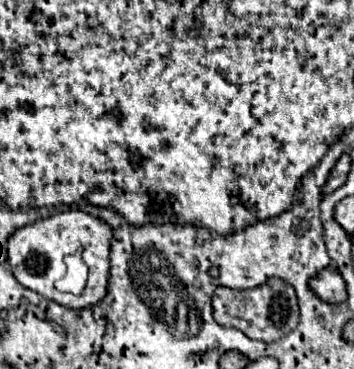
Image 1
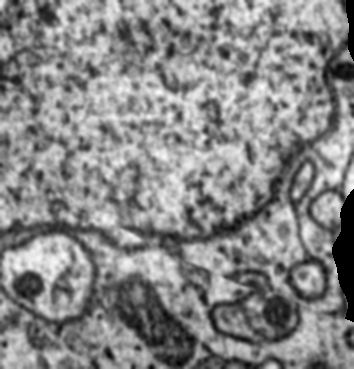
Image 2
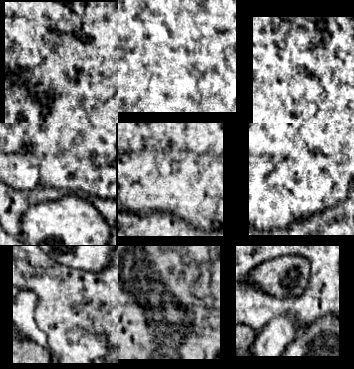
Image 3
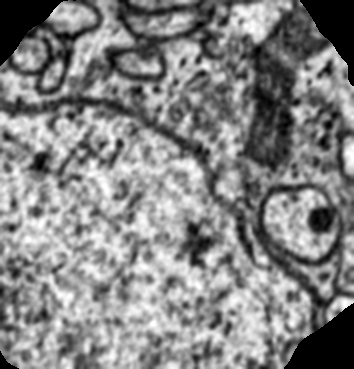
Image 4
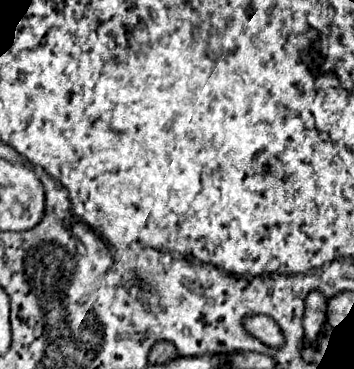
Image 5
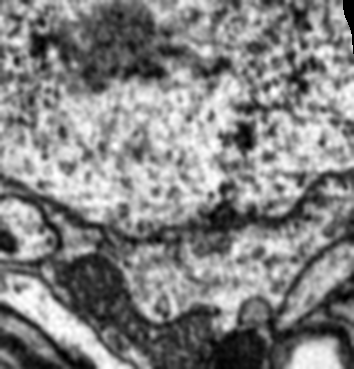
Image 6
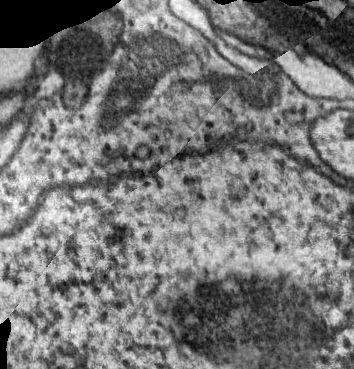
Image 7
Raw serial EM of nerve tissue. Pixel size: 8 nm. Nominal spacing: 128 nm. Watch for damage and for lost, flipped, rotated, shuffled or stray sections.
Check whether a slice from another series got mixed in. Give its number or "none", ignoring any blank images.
none

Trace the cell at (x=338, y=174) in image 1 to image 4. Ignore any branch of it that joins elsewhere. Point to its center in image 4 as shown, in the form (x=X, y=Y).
(x=52, y=74)

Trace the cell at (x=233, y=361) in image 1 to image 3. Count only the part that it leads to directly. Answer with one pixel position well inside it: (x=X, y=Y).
(x=241, y=337)

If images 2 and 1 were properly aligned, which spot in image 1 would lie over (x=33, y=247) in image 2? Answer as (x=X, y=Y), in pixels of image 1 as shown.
(x=41, y=225)

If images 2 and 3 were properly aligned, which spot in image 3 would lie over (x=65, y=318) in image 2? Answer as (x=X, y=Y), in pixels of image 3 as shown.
(x=100, y=280)

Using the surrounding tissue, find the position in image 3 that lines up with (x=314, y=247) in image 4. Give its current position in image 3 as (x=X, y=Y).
(x=33, y=218)

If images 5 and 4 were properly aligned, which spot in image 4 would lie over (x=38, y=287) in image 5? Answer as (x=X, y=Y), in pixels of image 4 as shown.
(x=292, y=131)

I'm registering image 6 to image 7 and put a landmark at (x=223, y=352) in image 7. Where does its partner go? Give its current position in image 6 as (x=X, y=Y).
(x=147, y=22)

